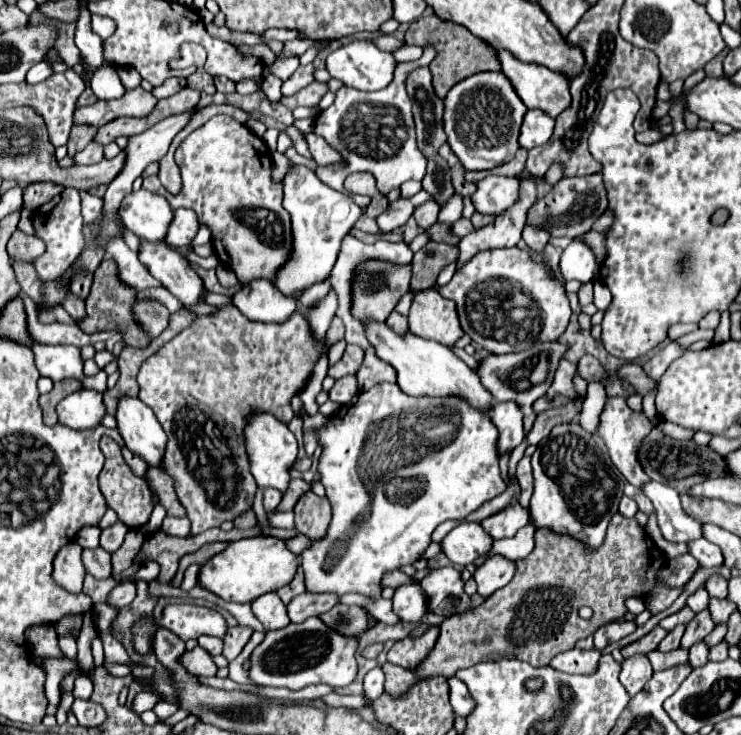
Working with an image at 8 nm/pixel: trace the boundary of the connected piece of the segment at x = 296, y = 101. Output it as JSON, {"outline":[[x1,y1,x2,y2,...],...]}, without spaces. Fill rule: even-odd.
{"outline":[[314,81,312,85,306,85,304,89,300,89,296,95,292,95,292,97,282,97,282,105,286,105,288,109,296,109,298,105,316,107,326,91,328,91,328,85,326,85,326,83]]}

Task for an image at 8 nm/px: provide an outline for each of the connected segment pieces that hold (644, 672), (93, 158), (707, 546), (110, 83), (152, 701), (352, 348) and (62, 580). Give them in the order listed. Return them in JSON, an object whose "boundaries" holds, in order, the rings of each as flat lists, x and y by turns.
{"boundaries":[[[630,657,622,663,622,673,620,673,620,683,628,691,630,697,634,697,646,681,652,677,652,665,648,665,648,657]],[[92,141,88,147,84,147,82,151,78,151,74,155,74,163,76,165,92,165,92,163,100,163,104,159,102,155,102,145]],[[700,539,700,541,692,541,690,547,690,555,694,555,700,563,700,567,708,567,708,569,718,569,724,565,724,555,720,551,720,547,712,545,710,541,706,539]],[[104,65,94,69,94,73,90,77,90,87,98,99,106,99,106,101,108,99,120,99,126,93,124,85,120,83,120,79,116,75,116,69,104,67]],[[144,691,144,693,138,693,136,699,134,699,134,713,142,713,142,711,148,711,152,709,156,703,160,701,160,695,158,693,150,693,150,691]],[[348,345,342,361,336,363,334,367,330,367,328,375,334,379,340,379,344,375,356,375,360,365,362,365,362,359,364,359,364,351,358,345]],[[72,541,60,549,54,561,54,581,68,589,70,593,80,593,82,591,82,581,84,581,86,569,82,565,82,547]]]}

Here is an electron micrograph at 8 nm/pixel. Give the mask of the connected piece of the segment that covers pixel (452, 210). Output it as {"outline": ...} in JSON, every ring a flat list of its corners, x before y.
{"outline":[[454,195,452,201,448,201,448,205,446,205,444,209,440,209,440,217,438,217,438,221,440,221,440,223,448,223,448,225,452,225,454,221,458,221,458,219,462,217,462,207,464,207,462,197,460,197,460,195]]}

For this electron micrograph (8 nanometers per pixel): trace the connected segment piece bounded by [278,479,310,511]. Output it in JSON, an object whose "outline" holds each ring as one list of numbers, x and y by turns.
{"outline":[[292,479,290,485,288,485,288,489,286,489,286,493,284,493,282,503,278,505,278,511,292,511,294,505,296,505,296,501,298,501,298,497,302,497,308,489,310,489,310,485,306,481]]}

